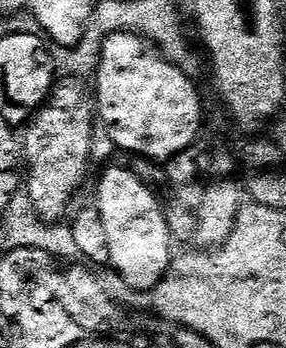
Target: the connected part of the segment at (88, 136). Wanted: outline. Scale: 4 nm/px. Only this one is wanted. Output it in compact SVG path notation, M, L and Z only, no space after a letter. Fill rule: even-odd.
M67 78L67 81L56 83L50 96L38 109L34 117L35 129L31 132L31 145L26 145L25 156L28 156L27 168L25 164L25 191L33 202L39 217L47 224L54 224L64 219L67 212L67 203L75 196L75 191L83 184L87 176L87 163L91 160L91 143L95 140L95 124L97 112L93 107L93 96L82 84L79 78Z

